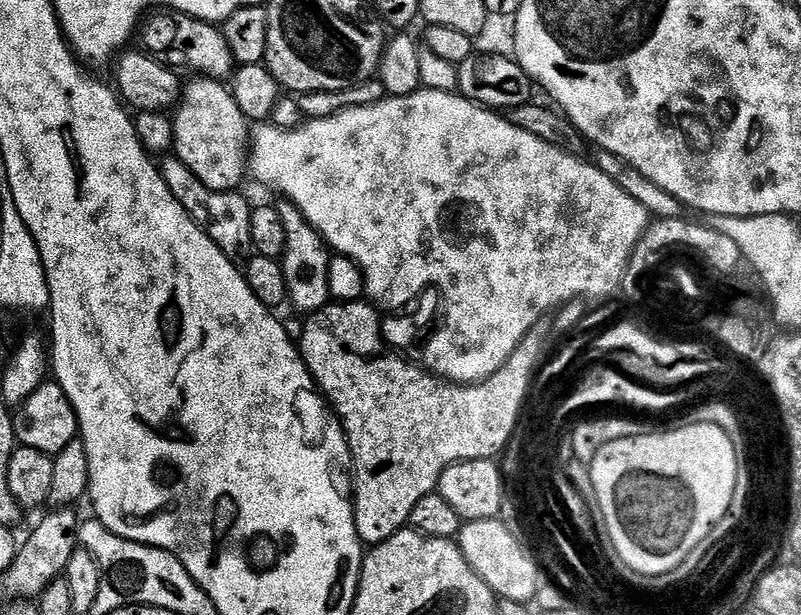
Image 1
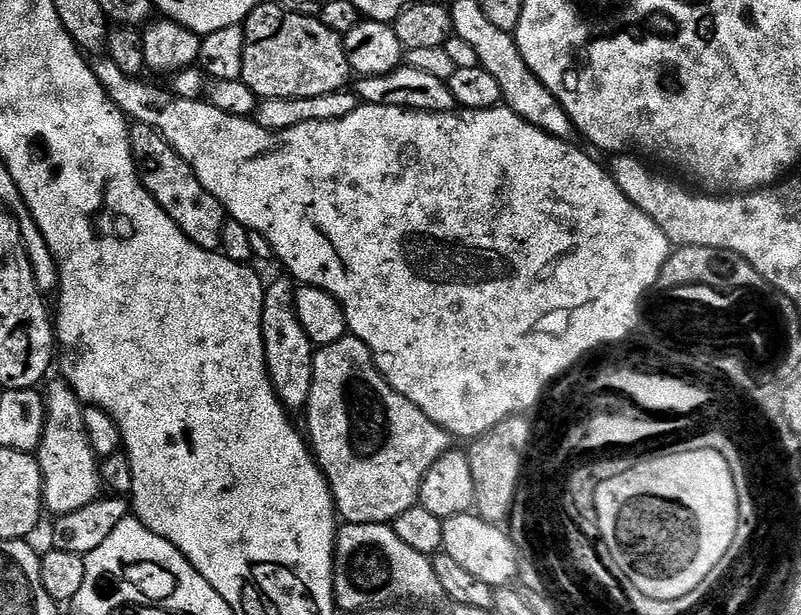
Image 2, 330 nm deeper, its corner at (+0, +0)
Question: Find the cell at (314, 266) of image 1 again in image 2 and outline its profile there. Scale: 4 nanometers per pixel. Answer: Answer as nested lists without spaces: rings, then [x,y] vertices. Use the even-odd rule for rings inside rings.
[[[276,284],[267,289],[264,306],[264,344],[268,347],[268,371],[272,383],[285,405],[303,409],[312,389],[312,375],[316,365],[316,352],[310,334],[302,326],[296,313],[293,289]]]

